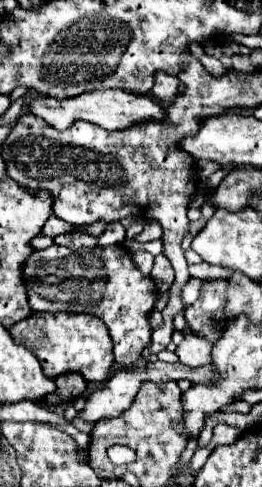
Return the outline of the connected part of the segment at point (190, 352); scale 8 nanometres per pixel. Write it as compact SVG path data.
M186 333L184 341L178 345L176 355L180 357L182 363L190 365L190 367L200 367L200 365L208 365L212 361L210 357L210 343L206 343L206 339L202 339L200 335L194 333Z

